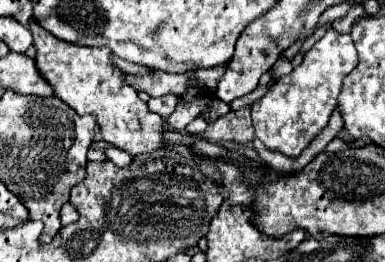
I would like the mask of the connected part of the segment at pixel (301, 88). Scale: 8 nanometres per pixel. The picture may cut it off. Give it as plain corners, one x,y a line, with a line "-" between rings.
329,29
309,51
299,67
289,75
277,79
277,83
251,105
255,135
265,143
269,151
279,151
287,157
299,157
317,135
329,125
329,117
337,107
337,95
341,93
343,79
355,69
357,51
351,35
339,35

